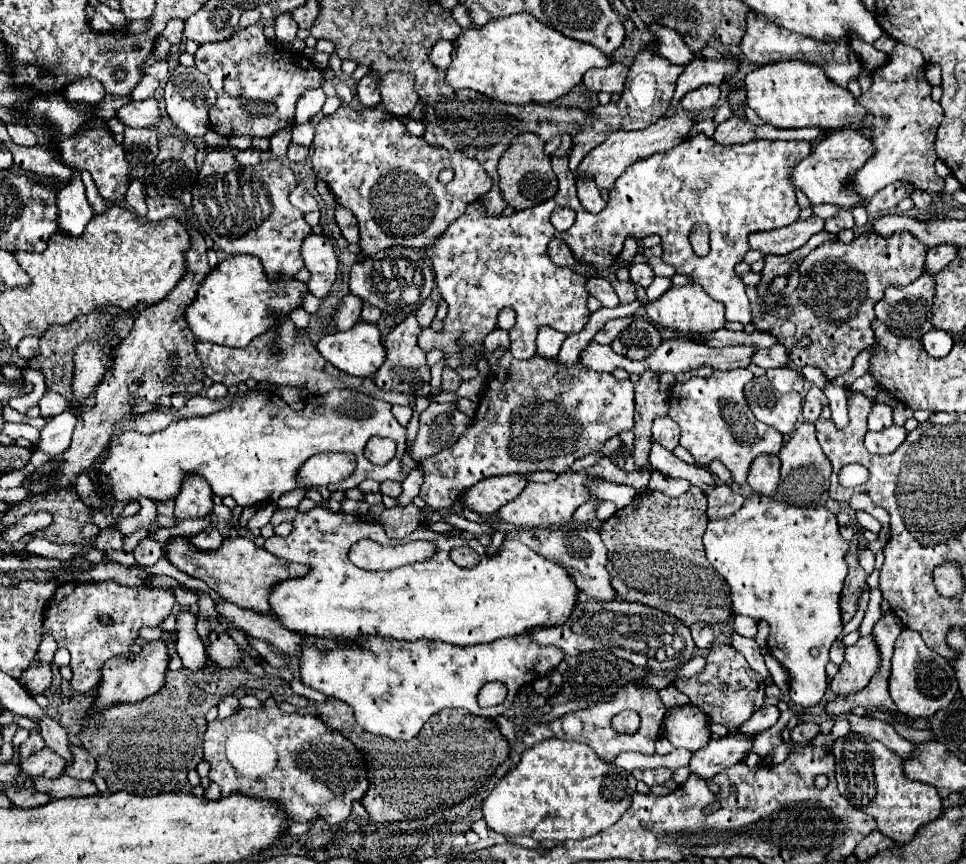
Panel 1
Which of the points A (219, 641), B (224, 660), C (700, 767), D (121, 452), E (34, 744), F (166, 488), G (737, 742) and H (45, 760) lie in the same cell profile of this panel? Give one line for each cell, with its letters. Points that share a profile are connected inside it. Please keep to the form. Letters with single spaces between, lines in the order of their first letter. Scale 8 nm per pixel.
A B
C G
D F
E
H

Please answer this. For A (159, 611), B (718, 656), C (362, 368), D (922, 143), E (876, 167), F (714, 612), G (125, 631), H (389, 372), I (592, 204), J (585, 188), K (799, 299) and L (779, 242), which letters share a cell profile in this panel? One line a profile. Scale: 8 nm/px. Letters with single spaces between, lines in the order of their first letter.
A G
B
C
D E
F
H
I J
K
L

